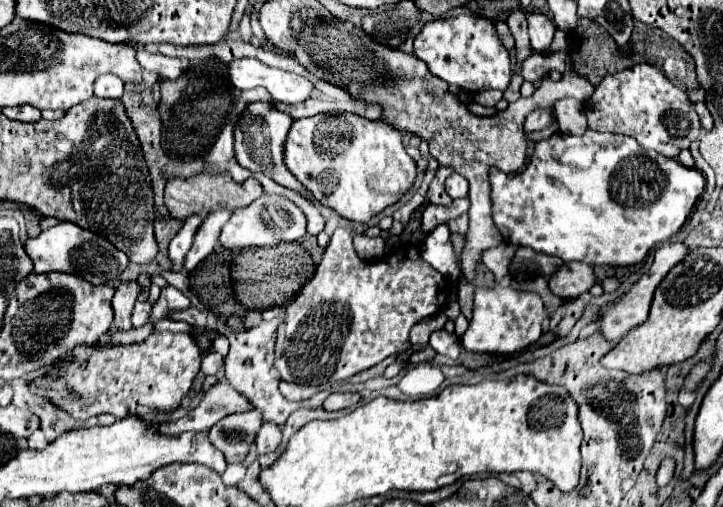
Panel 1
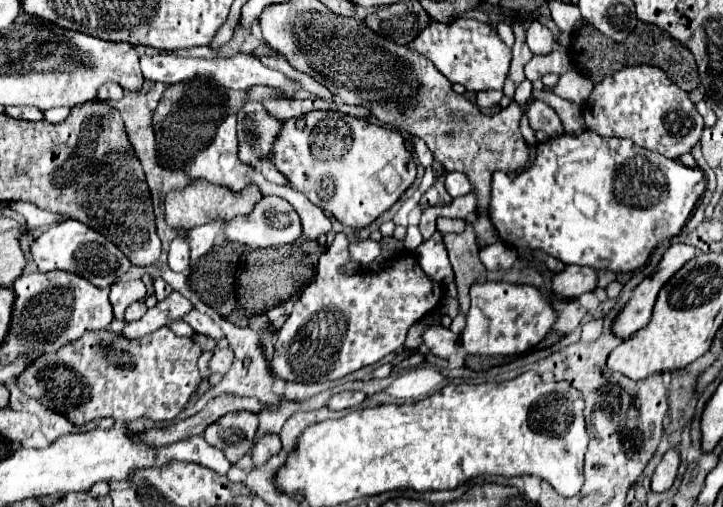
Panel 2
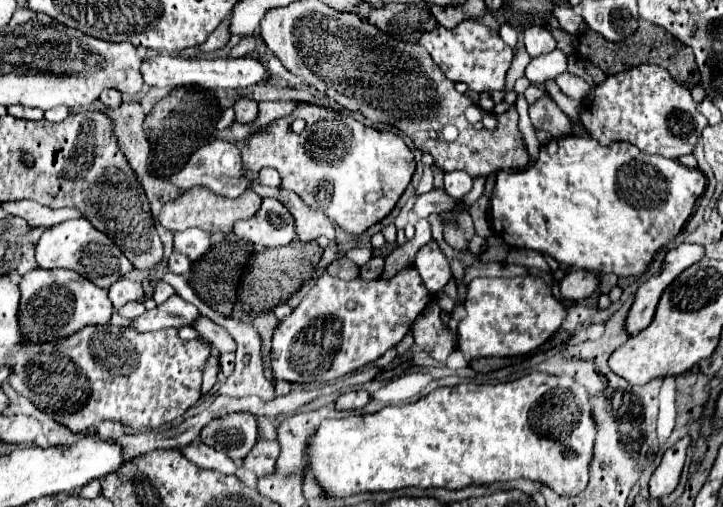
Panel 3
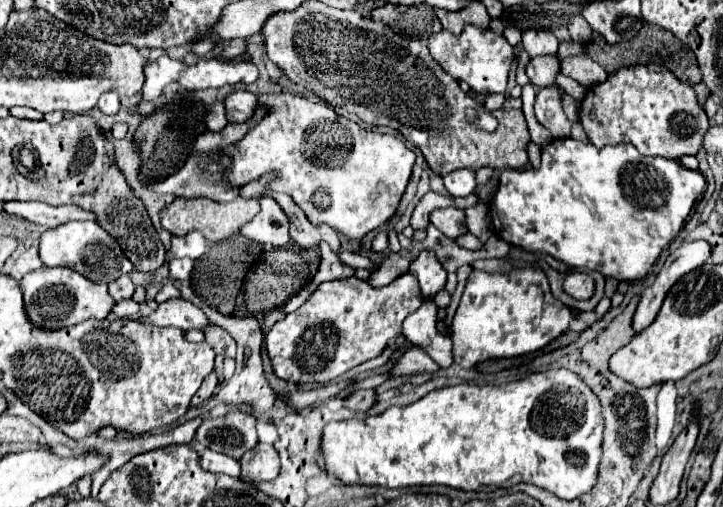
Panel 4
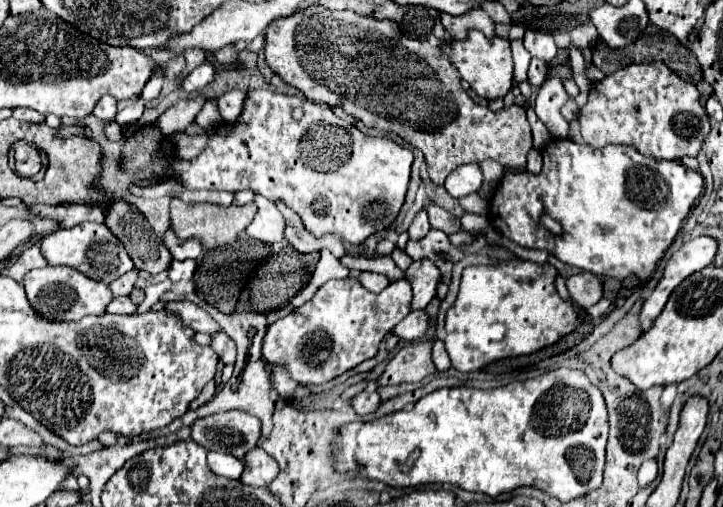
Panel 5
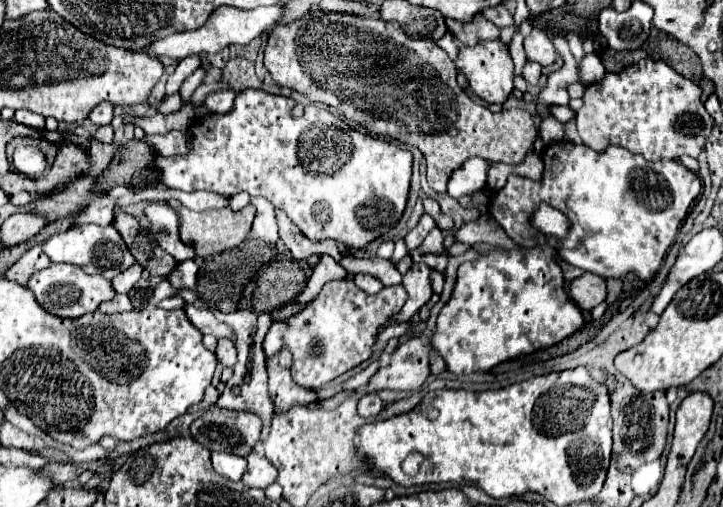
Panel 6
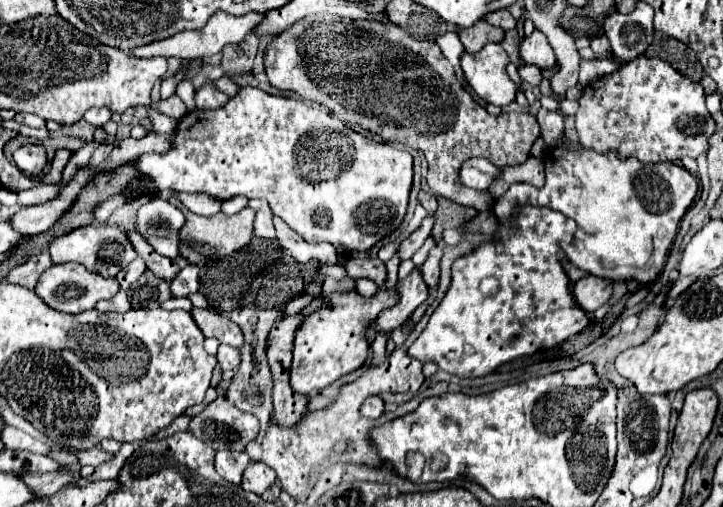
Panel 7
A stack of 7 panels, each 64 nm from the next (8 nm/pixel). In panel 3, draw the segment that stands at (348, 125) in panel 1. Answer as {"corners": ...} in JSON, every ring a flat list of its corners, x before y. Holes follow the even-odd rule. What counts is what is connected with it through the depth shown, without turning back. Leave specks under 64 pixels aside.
{"corners":[[306,102,306,104,298,104,298,106,296,106,296,110,294,110,294,112,292,112,292,114,288,114,288,116,284,116,284,118,276,118,276,120,274,120,274,122,270,122,270,124,268,124,268,126,264,126,264,128,262,128,262,130,258,130,258,132,256,132,256,134,252,134,252,136,250,136,250,138,248,138,248,140,246,140,246,142,244,142,244,144,242,144,242,146,240,146,240,154,242,154,242,176,246,176,246,172,260,172,260,170,262,170,262,168,266,168,266,166,270,166,270,168,276,168,276,170,278,170,278,172,280,172,280,178,282,178,282,182,280,182,280,188,286,188,286,190,292,190,292,192,296,192,296,194,298,194,298,196,300,196,300,198,302,198,302,200,304,200,304,204,308,204,308,206,310,206,310,208,314,208,314,210,318,210,318,212,322,212,322,214,326,214,326,216,328,216,328,218,330,218,330,220,332,220,332,222,334,222,334,224,336,224,336,226,340,226,340,228,342,228,342,230,346,230,346,232,348,232,348,234,356,234,356,236,360,236,360,234,364,234,364,232,366,232,366,230,368,230,368,228,370,228,370,226,374,226,374,224,378,224,378,222,380,222,380,220,384,220,384,218,386,218,386,216,388,216,388,214,390,214,390,212,392,212,392,208,394,208,394,206,396,206,396,202,398,202,398,200,400,200,400,196,402,196,402,194,404,194,404,190,406,190,406,186,408,186,408,184,410,184,410,178,412,178,412,174,414,174,414,168,416,168,416,160,414,160,414,154,412,154,412,150,410,150,410,148,408,148,408,146,406,146,406,144,404,144,404,140,402,140,402,138,400,138,400,136,396,136,396,134,392,134,392,132,380,132,380,130,376,130,376,128,370,128,370,126,364,126,364,124,362,124,362,122,358,122,358,120,354,120,354,118,350,118,350,116,340,116,340,114,338,114,338,112,336,112,336,110,332,110,332,108,328,108,328,106,320,106,320,104,310,104,310,102],[296,118,300,118,300,120,306,120,306,128,304,128,304,132,302,132,302,134,296,134,296,132,292,132,292,128,290,128,290,126,292,126,292,122,294,122,294,120,296,120],[328,138,342,138,342,140,344,140,344,160,338,160,338,164,332,164,332,162,326,162,326,160,324,160,324,154,328,154,328,152,332,152,332,150,334,150,334,148,338,148,338,146,336,146,336,144,334,144,334,146,330,146,330,144,328,144,328,142,318,142,318,140,328,140]]}

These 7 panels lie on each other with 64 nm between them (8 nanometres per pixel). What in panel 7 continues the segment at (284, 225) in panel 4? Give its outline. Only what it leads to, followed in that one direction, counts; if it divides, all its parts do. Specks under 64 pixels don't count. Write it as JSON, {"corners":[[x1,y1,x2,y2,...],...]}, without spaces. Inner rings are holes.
{"corners":[[250,200,248,206,256,212,256,220,254,220,254,236,258,238,268,238,274,240,274,224,272,224,272,210,266,204,266,200]]}

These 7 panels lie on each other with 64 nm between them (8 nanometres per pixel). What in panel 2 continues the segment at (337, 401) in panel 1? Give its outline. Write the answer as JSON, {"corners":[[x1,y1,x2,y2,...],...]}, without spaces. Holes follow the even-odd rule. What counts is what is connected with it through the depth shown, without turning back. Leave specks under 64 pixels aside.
{"corners":[[362,390,358,392,342,392,330,398,328,408,330,410,346,410,346,408,358,408,366,400,366,394]]}

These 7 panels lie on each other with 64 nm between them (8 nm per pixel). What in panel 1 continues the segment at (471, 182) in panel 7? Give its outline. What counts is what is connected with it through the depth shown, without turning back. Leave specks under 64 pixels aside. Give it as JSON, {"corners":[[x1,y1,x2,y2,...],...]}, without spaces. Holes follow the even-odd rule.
{"corners":[[456,172,450,174,446,180,446,192,452,198,466,198,468,196,468,180]]}

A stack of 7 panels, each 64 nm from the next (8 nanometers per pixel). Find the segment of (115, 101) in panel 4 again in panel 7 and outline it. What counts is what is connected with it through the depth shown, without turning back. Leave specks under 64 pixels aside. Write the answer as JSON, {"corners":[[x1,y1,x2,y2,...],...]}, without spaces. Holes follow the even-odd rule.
{"corners":[[90,108,86,114,84,114,84,120,92,126,102,126,110,120,110,110,108,108]]}

